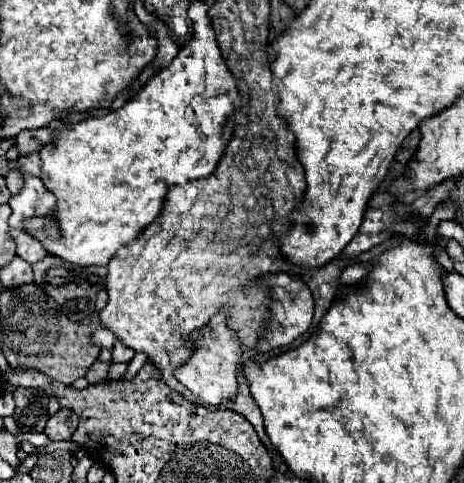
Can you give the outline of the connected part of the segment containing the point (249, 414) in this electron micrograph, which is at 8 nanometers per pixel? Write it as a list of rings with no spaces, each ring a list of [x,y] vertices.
[[[244,370],[238,372],[238,394],[236,394],[236,398],[224,400],[216,409],[236,410],[239,414],[244,414],[246,419],[254,426],[260,440],[266,444],[266,448],[272,450],[272,444],[270,444],[270,440],[268,440],[268,436],[266,436],[266,432],[264,432],[262,414],[255,404],[254,398],[252,398],[252,394],[250,394],[250,384],[248,384],[248,380],[246,380]]]

